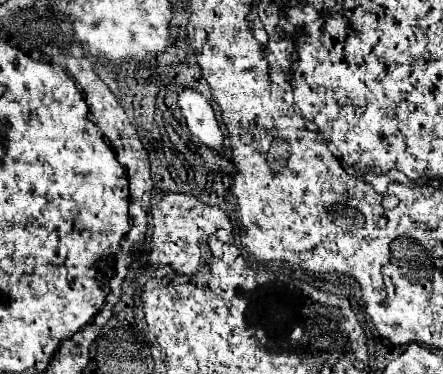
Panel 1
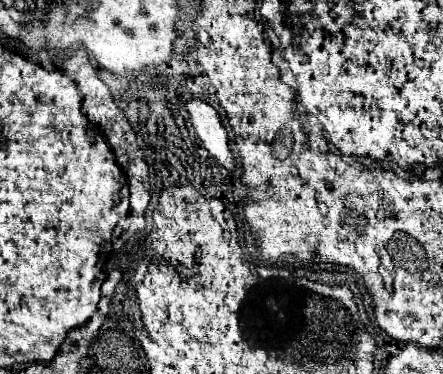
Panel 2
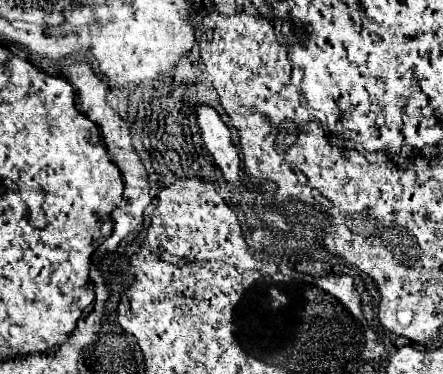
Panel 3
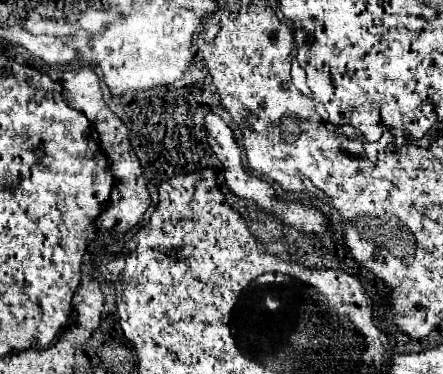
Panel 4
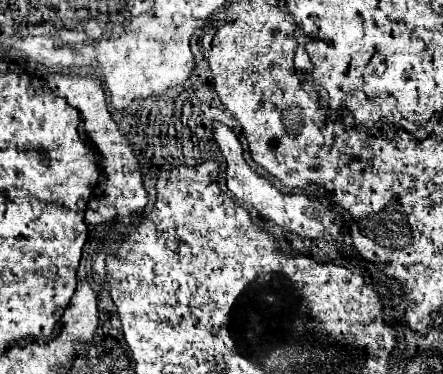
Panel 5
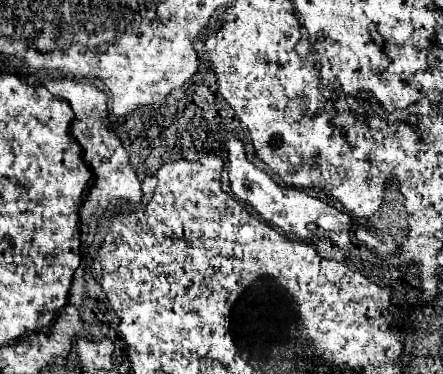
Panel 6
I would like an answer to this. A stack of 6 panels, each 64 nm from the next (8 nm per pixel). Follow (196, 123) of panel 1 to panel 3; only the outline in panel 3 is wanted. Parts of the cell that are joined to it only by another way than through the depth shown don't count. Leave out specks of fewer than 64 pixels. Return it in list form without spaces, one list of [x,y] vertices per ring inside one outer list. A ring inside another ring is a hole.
[[[194,106],[196,122],[202,132],[202,140],[210,150],[214,162],[222,168],[226,180],[236,188],[246,188],[240,182],[240,158],[230,140],[230,130],[212,106]]]

